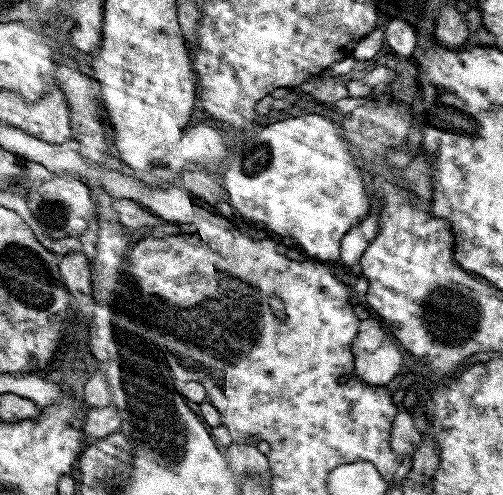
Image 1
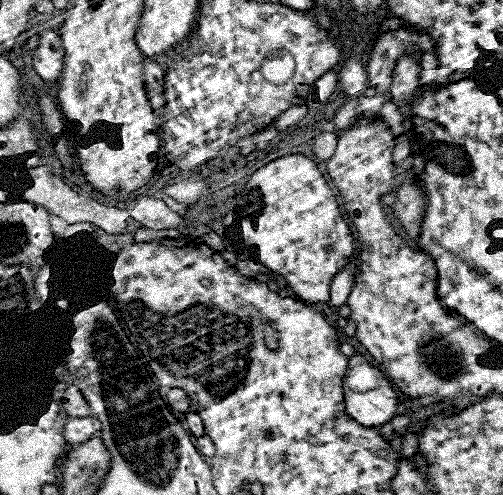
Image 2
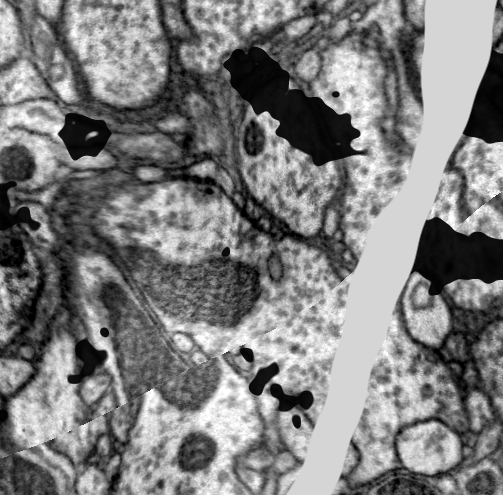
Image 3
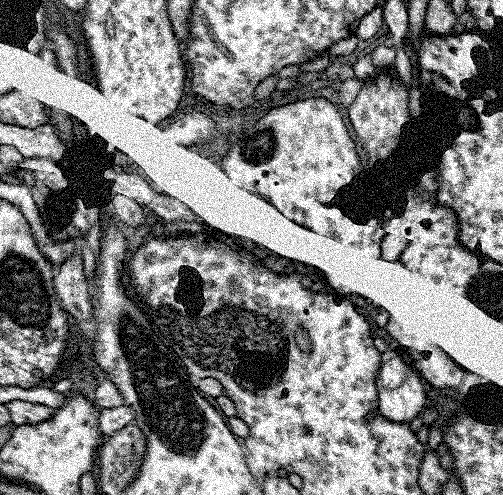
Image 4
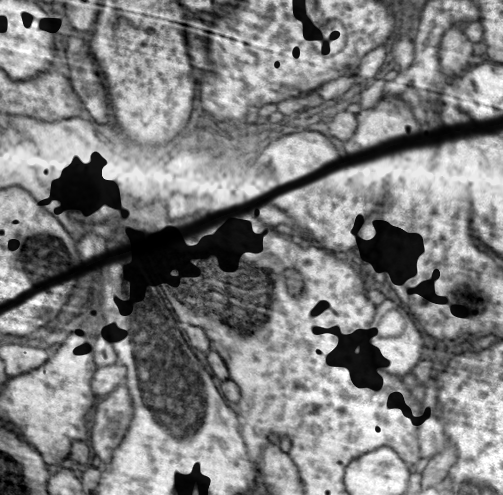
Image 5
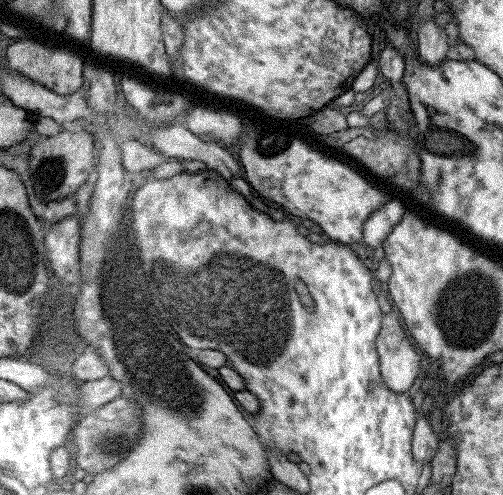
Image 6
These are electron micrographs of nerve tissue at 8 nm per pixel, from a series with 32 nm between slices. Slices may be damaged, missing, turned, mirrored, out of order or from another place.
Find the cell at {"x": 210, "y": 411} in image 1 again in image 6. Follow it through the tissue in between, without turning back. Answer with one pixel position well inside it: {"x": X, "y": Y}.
{"x": 236, "y": 383}

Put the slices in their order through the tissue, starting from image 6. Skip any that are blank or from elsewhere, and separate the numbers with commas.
6, 1, 4, 2, 5, 3

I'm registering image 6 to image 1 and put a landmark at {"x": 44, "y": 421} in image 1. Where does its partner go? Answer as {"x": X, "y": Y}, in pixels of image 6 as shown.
{"x": 30, "y": 401}

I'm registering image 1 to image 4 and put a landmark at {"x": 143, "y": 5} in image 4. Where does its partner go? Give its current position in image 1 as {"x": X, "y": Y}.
{"x": 154, "y": 15}

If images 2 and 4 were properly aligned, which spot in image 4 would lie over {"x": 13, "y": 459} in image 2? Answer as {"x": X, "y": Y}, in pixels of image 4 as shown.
{"x": 51, "y": 456}

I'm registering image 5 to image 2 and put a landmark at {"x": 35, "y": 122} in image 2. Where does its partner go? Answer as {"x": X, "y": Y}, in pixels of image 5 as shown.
{"x": 64, "y": 70}

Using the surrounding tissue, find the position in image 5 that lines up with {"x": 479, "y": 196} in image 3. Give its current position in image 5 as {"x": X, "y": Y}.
{"x": 489, "y": 222}

